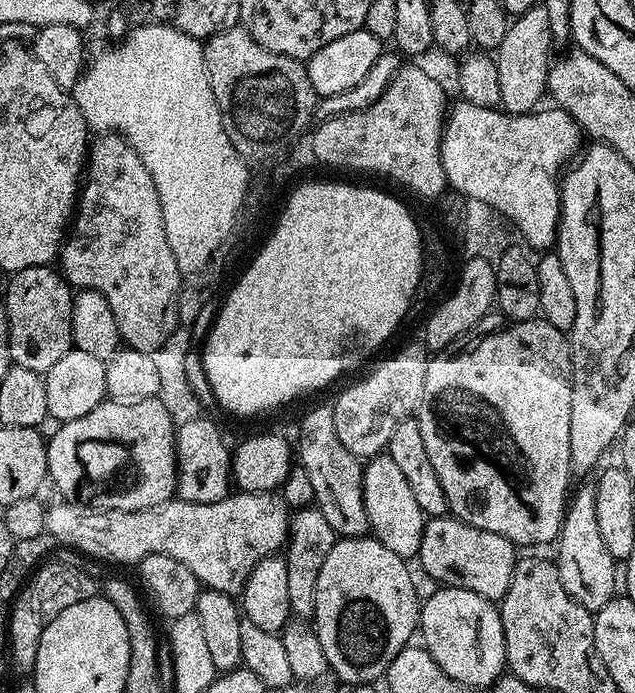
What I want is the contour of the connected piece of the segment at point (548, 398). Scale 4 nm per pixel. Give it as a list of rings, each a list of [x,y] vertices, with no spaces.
[[[542,318],[508,322],[503,326],[505,328],[496,328],[493,332],[478,337],[473,344],[468,344],[465,348],[445,350],[429,359],[426,366],[426,382],[422,382],[422,398],[420,405],[416,407],[414,419],[420,424],[422,443],[426,446],[426,454],[434,466],[434,474],[438,474],[438,482],[442,482],[442,490],[446,490],[448,512],[455,519],[463,524],[474,526],[479,532],[502,534],[502,538],[510,538],[510,542],[517,546],[548,543],[551,545],[559,537],[560,525],[564,522],[564,509],[570,499],[568,480],[573,479],[570,466],[572,346],[565,333],[550,326]]]

